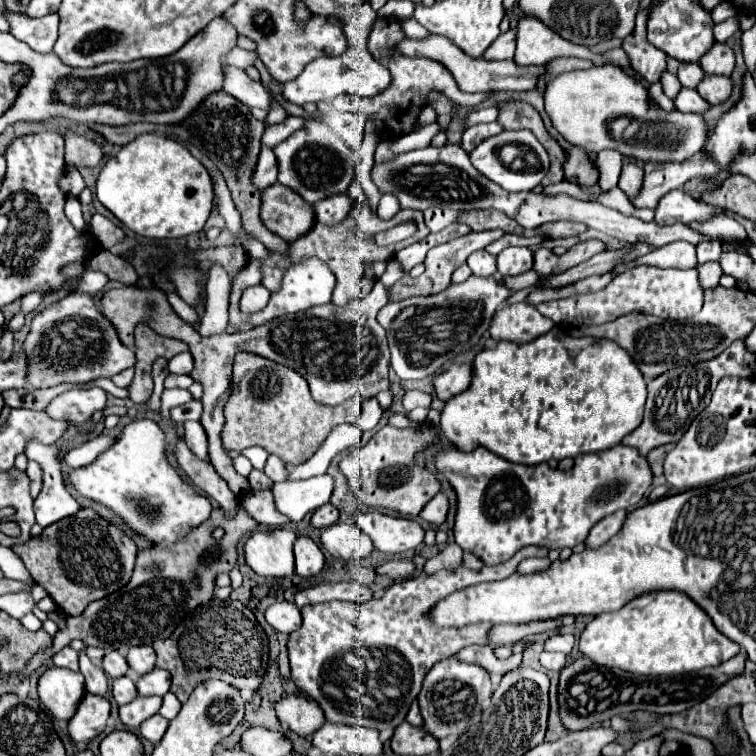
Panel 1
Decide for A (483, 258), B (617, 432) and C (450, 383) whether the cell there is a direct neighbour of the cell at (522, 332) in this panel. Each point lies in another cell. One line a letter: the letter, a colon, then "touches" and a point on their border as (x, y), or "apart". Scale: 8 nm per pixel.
A: apart
B: touches (529, 341)
C: apart

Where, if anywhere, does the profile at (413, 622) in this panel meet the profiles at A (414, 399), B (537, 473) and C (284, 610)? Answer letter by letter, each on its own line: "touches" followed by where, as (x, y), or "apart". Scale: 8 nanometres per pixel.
A: apart
B: touches (517, 551)
C: touches (300, 624)

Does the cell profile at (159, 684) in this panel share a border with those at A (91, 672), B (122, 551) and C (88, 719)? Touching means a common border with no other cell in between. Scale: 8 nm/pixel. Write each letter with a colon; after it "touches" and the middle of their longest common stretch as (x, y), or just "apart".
A: apart
B: apart
C: apart

